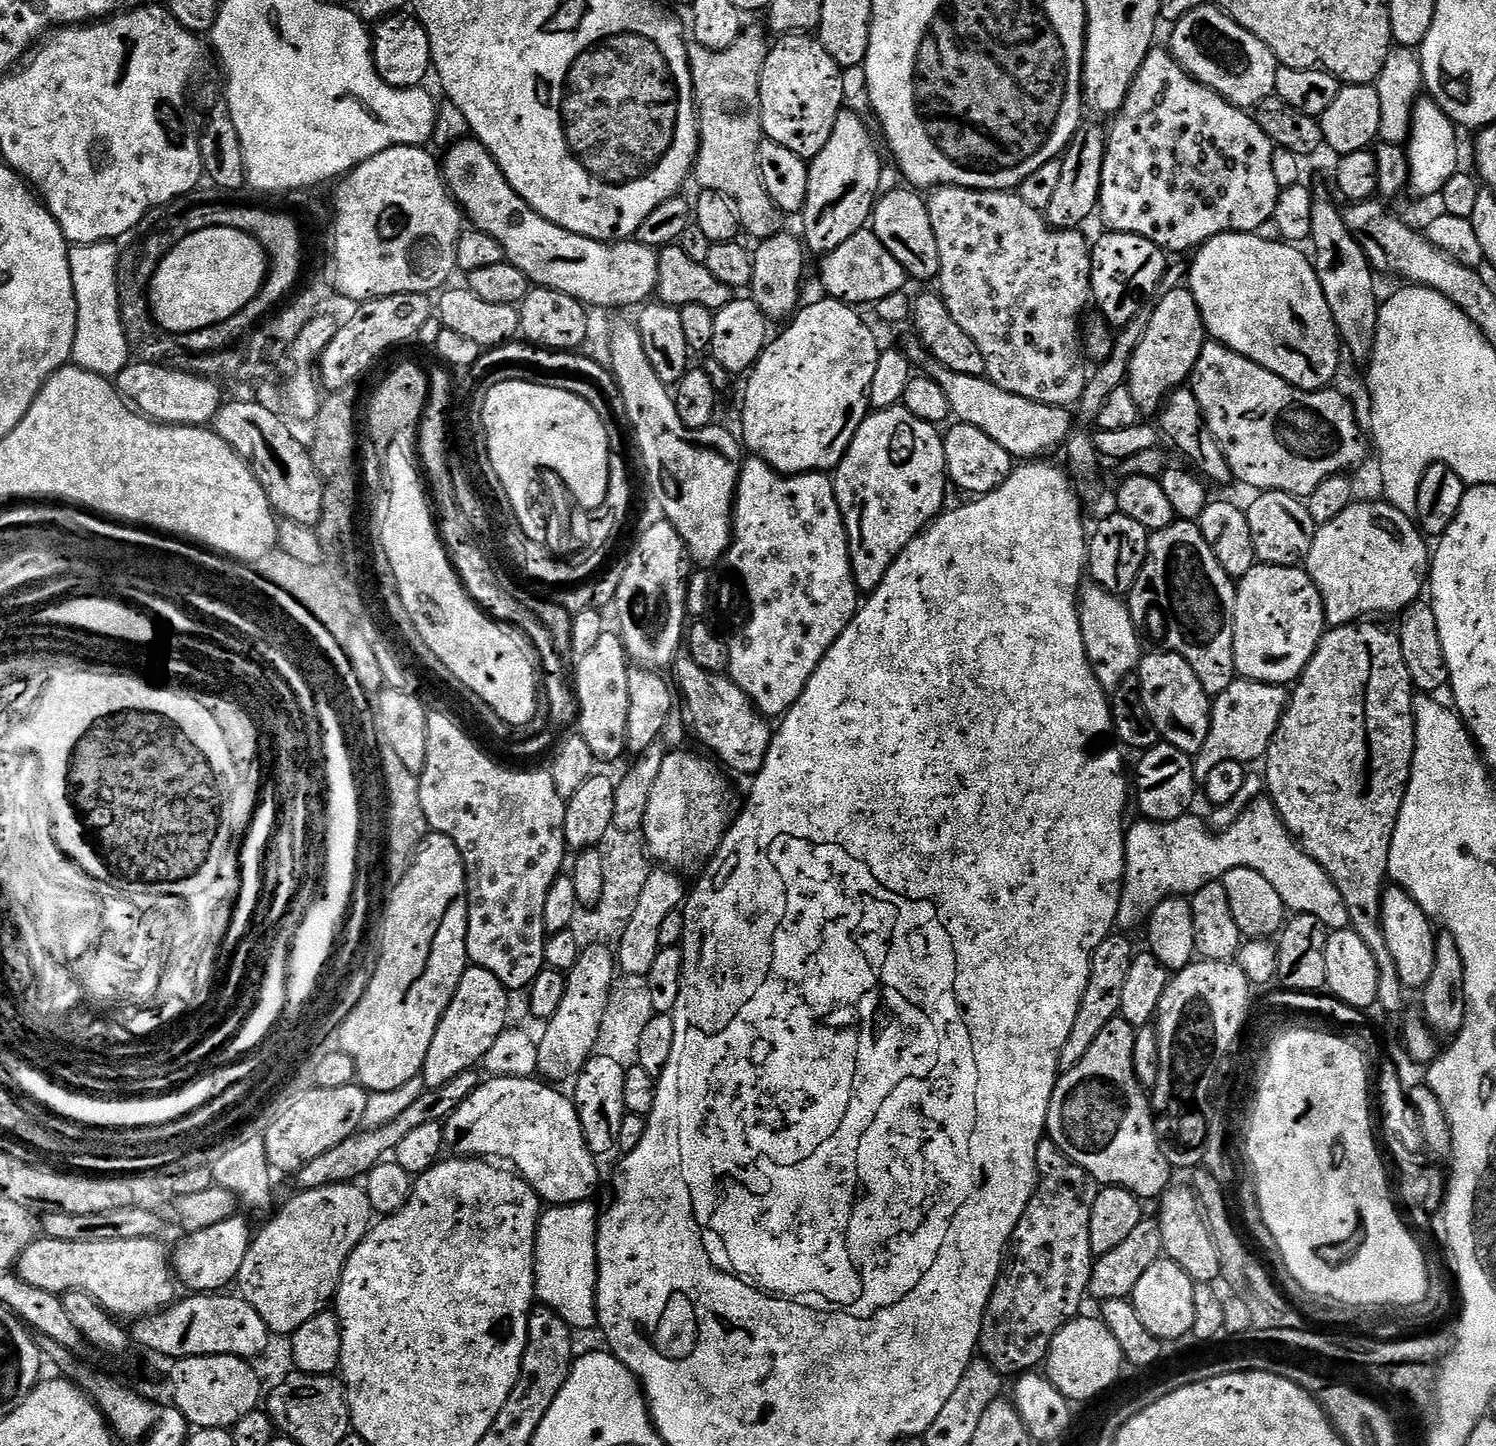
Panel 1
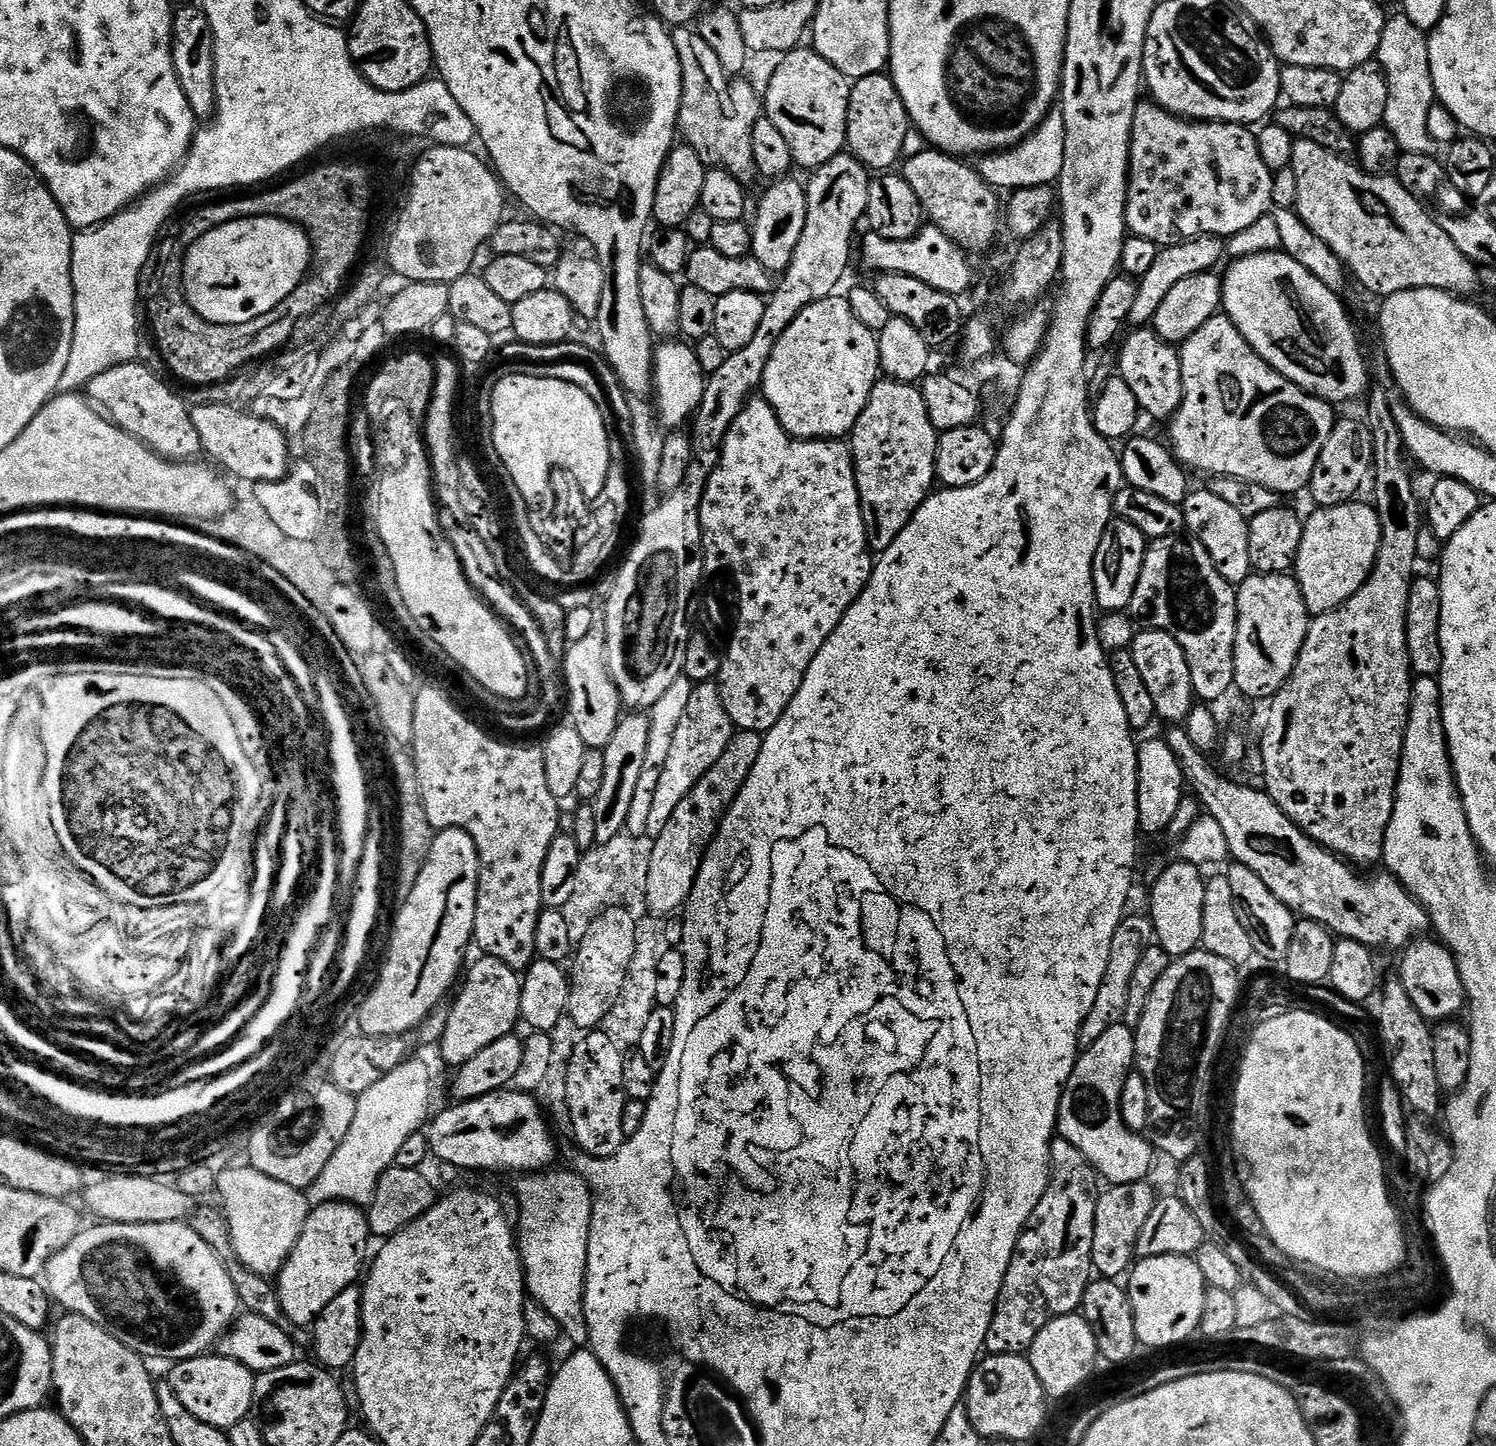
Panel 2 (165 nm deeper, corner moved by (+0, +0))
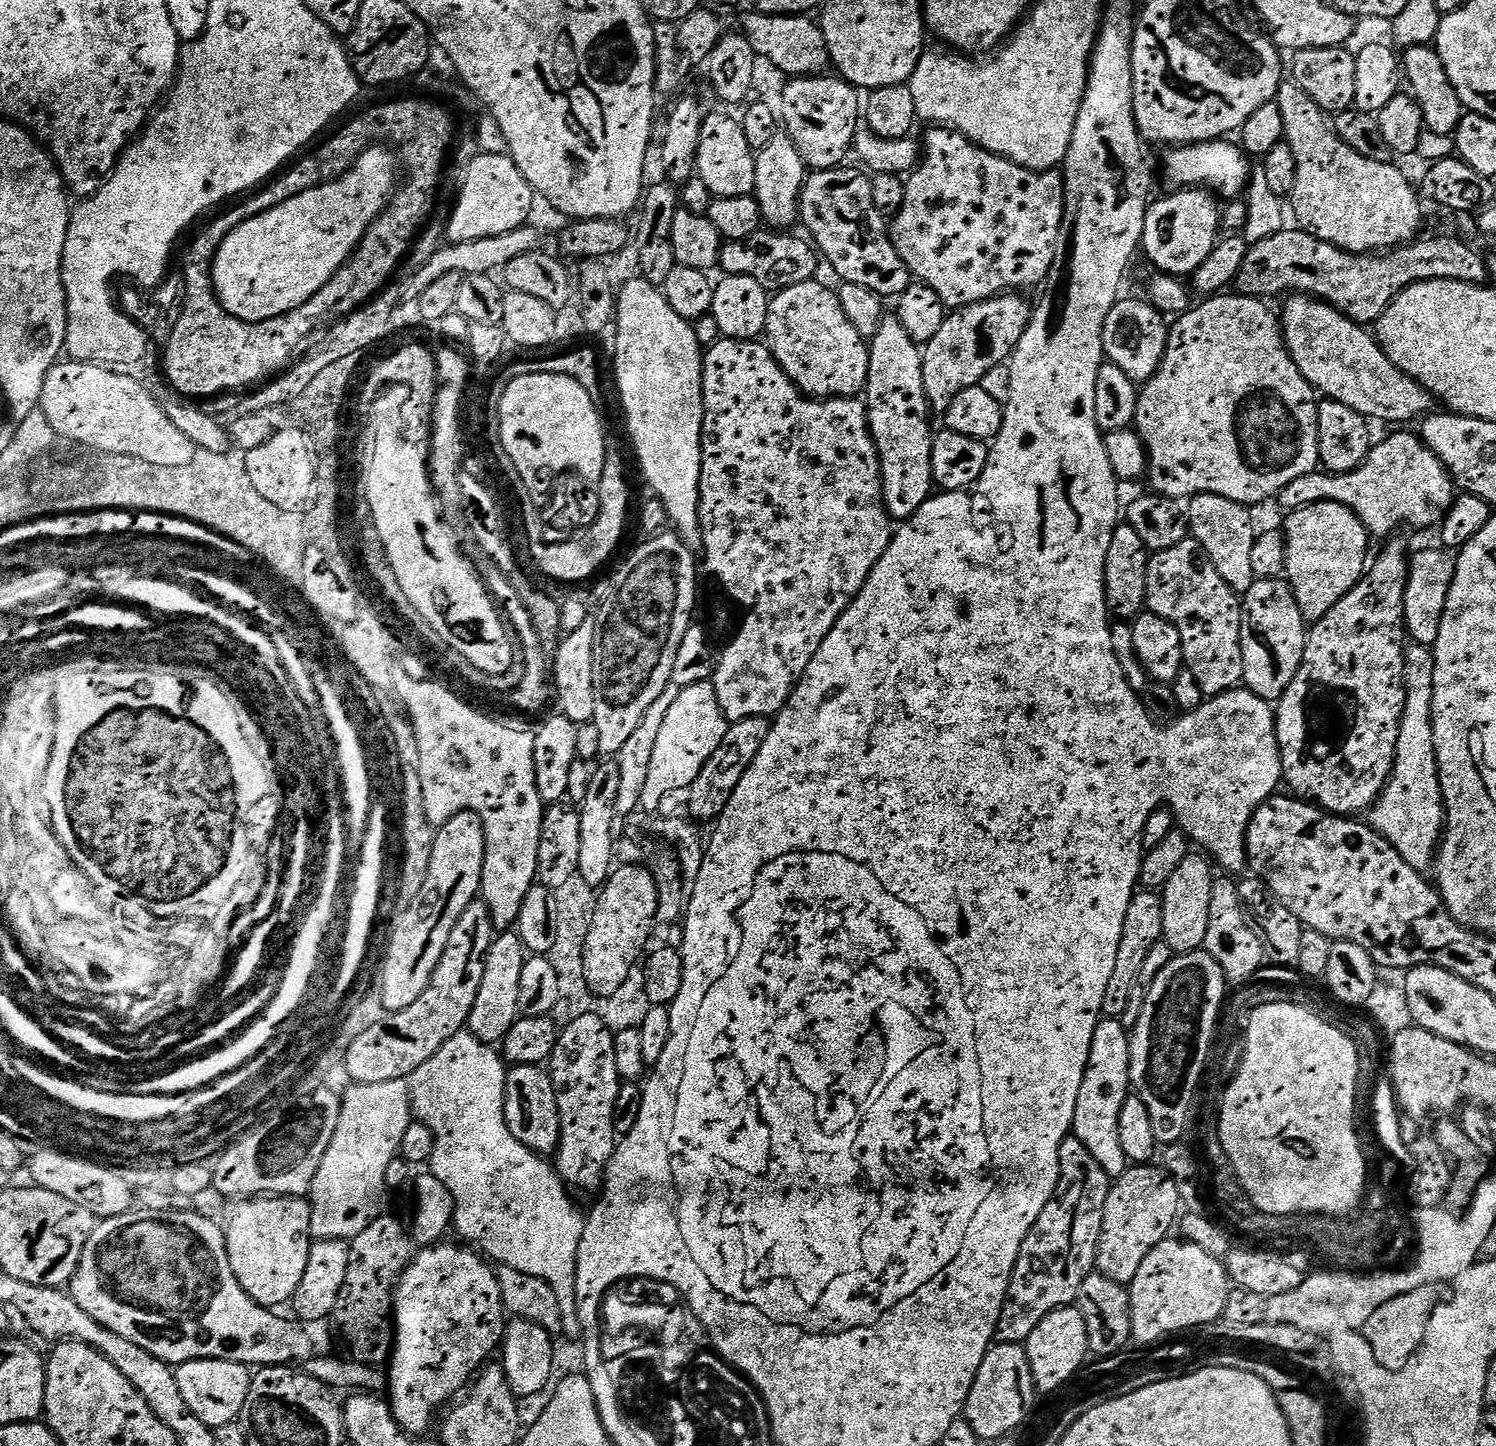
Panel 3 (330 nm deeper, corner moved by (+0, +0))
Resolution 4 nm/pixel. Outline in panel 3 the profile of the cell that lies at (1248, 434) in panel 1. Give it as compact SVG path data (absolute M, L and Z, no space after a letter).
M1217 294L1205 299L1204 304L1189 307L1171 325L1168 334L1168 345L1160 363L1160 369L1150 377L1148 383L1139 389L1138 410L1136 411L1135 431L1140 434L1144 450L1148 453L1147 483L1152 483L1151 491L1167 496L1177 502L1202 494L1218 494L1222 498L1230 498L1245 506L1260 504L1263 500L1279 497L1280 492L1296 478L1309 476L1321 467L1318 450L1318 393L1306 378L1302 378L1302 370L1294 366L1294 358L1290 358L1288 347L1284 344L1281 321L1267 308L1263 299L1255 296L1239 294Z

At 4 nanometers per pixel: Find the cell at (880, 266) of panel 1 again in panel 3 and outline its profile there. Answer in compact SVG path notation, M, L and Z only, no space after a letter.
M932 126L927 129L928 133L924 136L924 144L922 140L922 155L919 157L918 163L914 169L914 171L907 177L905 186L904 186L904 201L902 202L902 206L900 207L899 212L896 213L894 219L890 224L890 231L893 246L897 248L897 254L901 256L902 262L905 263L905 266L909 269L912 276L915 277L919 283L928 284L930 286L930 290L934 290L934 294L938 294L938 298L942 298L942 302L944 303L945 309L955 310L958 308L965 308L966 306L970 306L971 304L977 304L978 302L982 302L983 300L991 300L992 297L998 296L1001 294L1011 293L1013 290L1024 290L1020 288L1032 288L1035 284L1043 285L1045 281L1047 281L1048 273L1052 271L1052 263L1054 262L1054 258L1056 257L1056 247L1058 246L1058 242L1060 241L1060 231L1062 230L1062 226L1064 225L1064 178L1063 175L1059 171L1053 170L1050 172L1031 172L1028 168L1023 168L1022 166L1018 166L1014 162L1010 162L1006 158L1002 158L1001 156L995 156L993 152L987 152L984 148L979 148L972 140L967 140L962 133L955 131L950 128L941 128L939 126Z

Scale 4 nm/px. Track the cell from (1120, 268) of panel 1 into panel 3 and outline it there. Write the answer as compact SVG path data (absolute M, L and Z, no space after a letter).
M1191 188L1176 190L1172 196L1164 196L1160 201L1149 203L1144 219L1142 252L1148 255L1157 273L1177 278L1191 277L1192 273L1210 258L1222 236L1222 208L1211 191Z

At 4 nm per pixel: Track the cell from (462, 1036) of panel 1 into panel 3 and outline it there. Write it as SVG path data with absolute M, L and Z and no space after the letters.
M509 930L497 935L492 942L486 962L486 974L482 976L482 986L478 998L474 998L474 1010L470 1010L466 1028L484 1044L499 1045L508 1039L508 1032L514 1027L520 1011L520 983L522 966L526 959L526 949L515 931Z

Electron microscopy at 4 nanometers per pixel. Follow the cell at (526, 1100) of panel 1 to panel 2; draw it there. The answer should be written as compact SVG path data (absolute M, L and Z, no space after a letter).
M515 1090L486 1094L481 1100L456 1102L445 1112L431 1117L426 1137L433 1157L456 1168L469 1168L472 1172L520 1172L519 1174L540 1174L551 1169L556 1160L556 1140L553 1129L546 1119L546 1113L536 1102L535 1095Z

